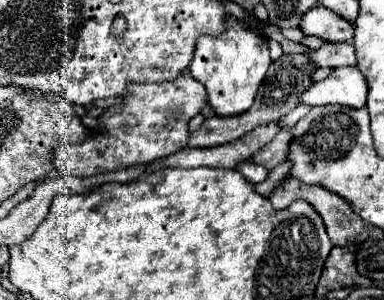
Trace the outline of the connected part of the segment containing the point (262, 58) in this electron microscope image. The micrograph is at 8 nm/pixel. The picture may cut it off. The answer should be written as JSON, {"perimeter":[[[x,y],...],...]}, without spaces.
{"perimeter":[[[226,16],[226,30],[218,36],[200,36],[194,58],[190,62],[192,76],[206,88],[208,104],[216,110],[218,116],[242,114],[252,106],[258,86],[262,84],[268,66],[272,64],[268,52],[268,40],[246,28],[238,18]]]}

